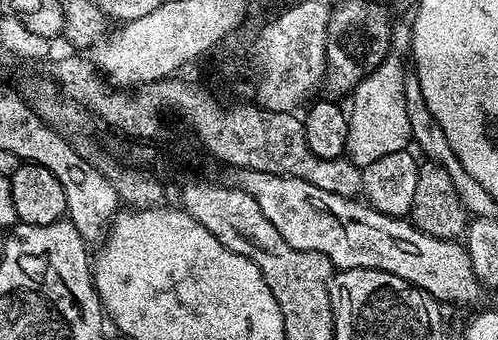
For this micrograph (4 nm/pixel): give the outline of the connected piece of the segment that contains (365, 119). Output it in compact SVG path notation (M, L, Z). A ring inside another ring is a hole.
M380 60L349 97L351 109L349 105L346 156L360 167L373 163L376 159L382 159L385 155L393 155L393 151L407 149L412 140L409 118L406 114L405 93L402 89L405 69L391 60Z

